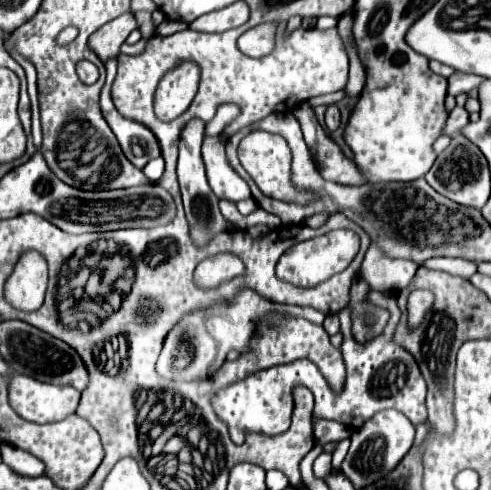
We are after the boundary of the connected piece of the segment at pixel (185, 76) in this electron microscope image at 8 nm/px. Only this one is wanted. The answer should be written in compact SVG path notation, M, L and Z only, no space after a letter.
M184 61L178 63L174 69L170 69L158 83L156 93L154 93L154 113L158 119L162 121L172 121L176 119L182 111L188 109L188 105L192 103L192 95L198 89L198 79L200 79L200 69L194 61Z

